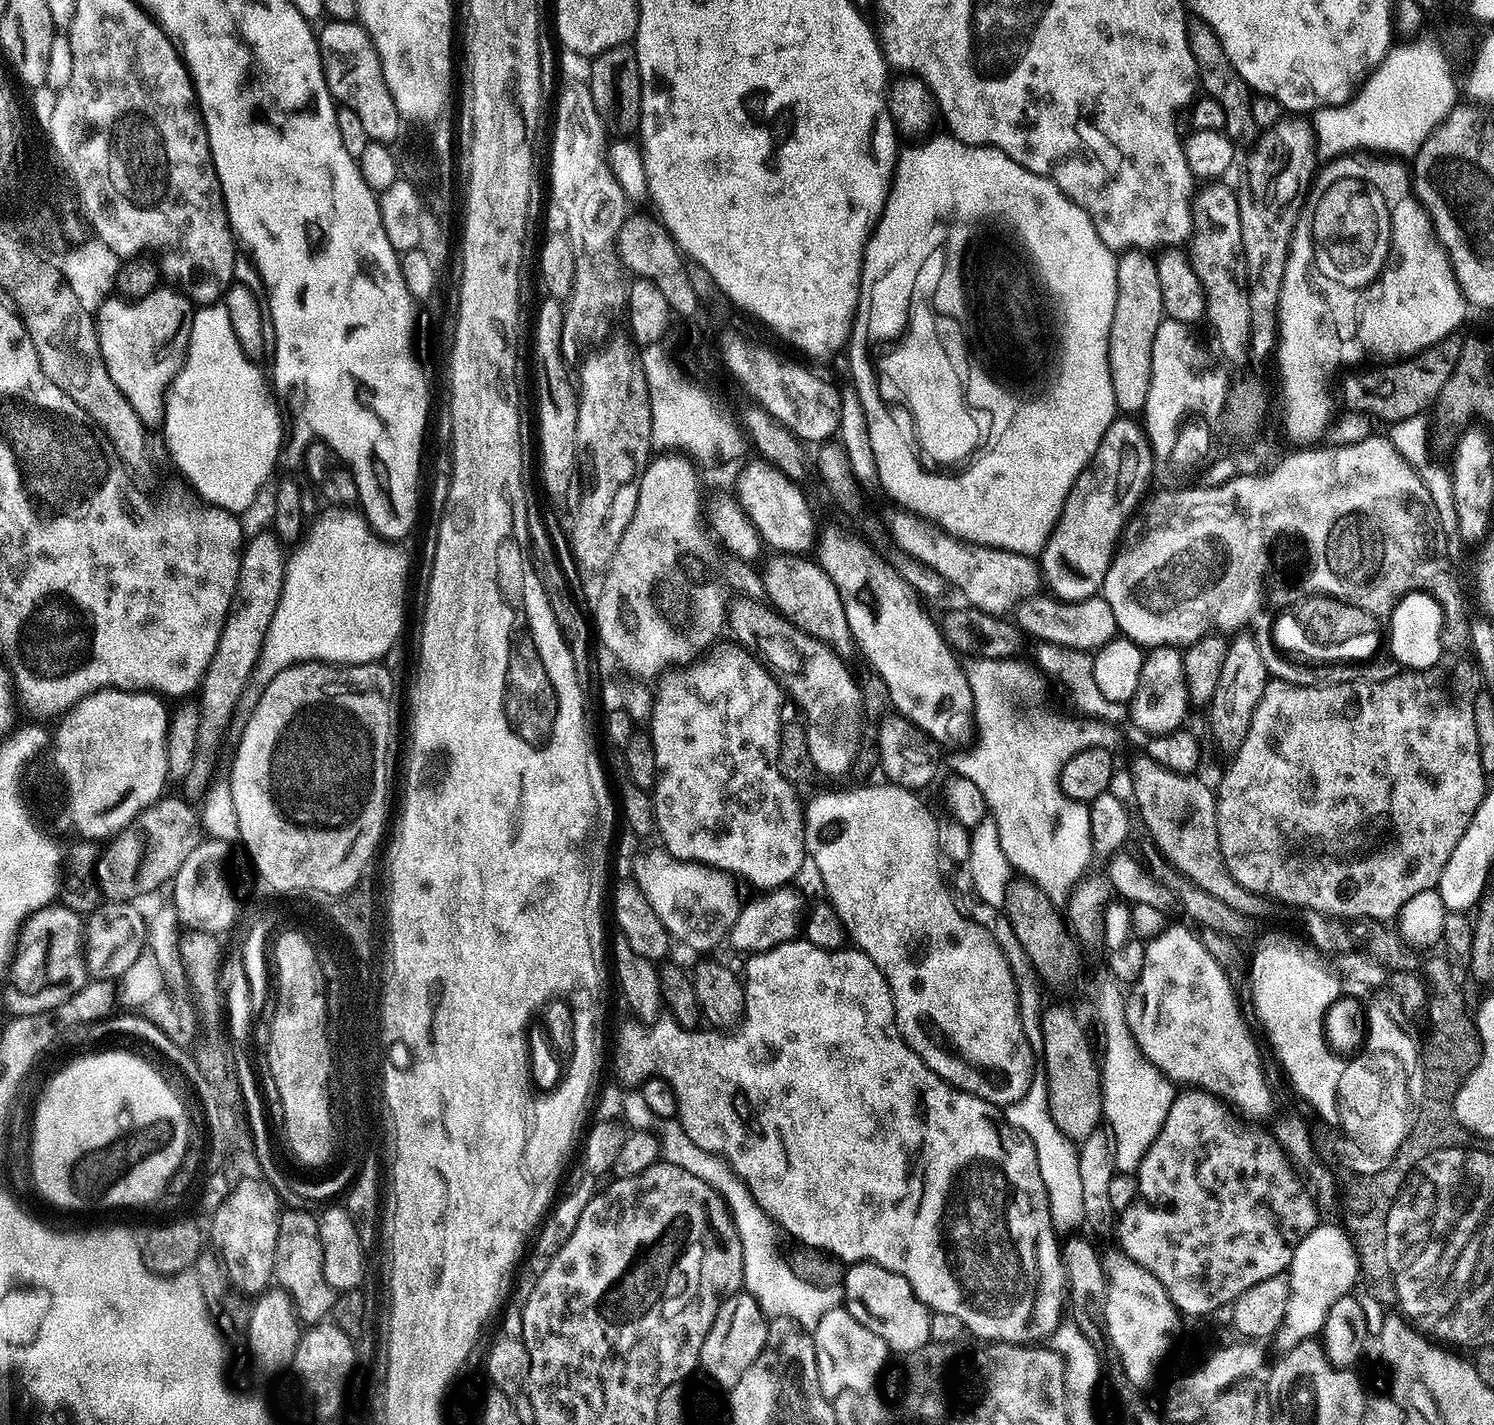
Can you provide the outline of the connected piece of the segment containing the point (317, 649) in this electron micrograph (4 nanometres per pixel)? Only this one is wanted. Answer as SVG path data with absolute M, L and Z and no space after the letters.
M328 510L330 512L326 513L324 517L321 518L320 521L317 522L316 525L309 527L306 532L306 539L308 538L308 541L305 542L304 545L301 546L300 549L297 550L296 553L289 555L287 557L287 568L285 570L285 578L284 578L284 585L281 588L281 596L280 601L277 604L277 610L276 613L273 616L273 620L269 624L269 630L267 634L265 635L264 640L264 647L262 648L260 652L260 659L258 663L258 676L260 674L261 681L267 682L269 680L273 680L275 676L279 674L282 670L286 670L288 667L291 666L291 664L302 664L310 660L319 660L325 664L338 664L338 665L345 665L345 664L374 664L380 661L383 661L385 657L389 655L393 651L392 648L396 644L396 639L400 636L400 631L404 628L404 591L408 588L408 556L404 552L399 552L397 545L392 542L387 542L385 540L381 540L379 536L376 535L375 532L373 532L370 525L368 525L368 521L364 519L363 515L360 515L357 511L354 513L354 510Z

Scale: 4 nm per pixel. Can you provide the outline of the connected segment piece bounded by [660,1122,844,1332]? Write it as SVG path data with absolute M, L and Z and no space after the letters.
M668 1122L661 1131L661 1159L670 1165L680 1166L696 1178L702 1178L707 1185L719 1193L728 1207L743 1252L743 1289L758 1302L764 1314L770 1318L788 1316L799 1322L804 1329L814 1332L822 1316L843 1303L844 1291L841 1285L834 1287L814 1287L804 1279L798 1278L789 1268L787 1259L778 1250L776 1244L777 1225L757 1204L745 1185L724 1157L704 1151L691 1142L689 1135L682 1130L678 1122Z

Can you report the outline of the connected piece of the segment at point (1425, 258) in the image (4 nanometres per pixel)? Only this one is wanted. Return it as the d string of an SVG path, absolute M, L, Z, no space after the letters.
M1419 200L1398 204L1398 244L1386 244L1386 258L1372 282L1364 284L1362 296L1368 302L1364 308L1372 308L1364 310L1366 318L1360 326L1364 349L1396 348L1395 355L1400 358L1448 339L1470 312L1452 263Z

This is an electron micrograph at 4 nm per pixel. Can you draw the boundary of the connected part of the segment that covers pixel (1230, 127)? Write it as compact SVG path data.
M1189 19L1186 24L1188 30L1188 41L1194 54L1196 69L1200 74L1198 81L1203 95L1214 102L1218 102L1222 108L1225 124L1223 133L1229 137L1236 146L1248 144L1255 145L1262 129L1254 122L1254 110L1252 109L1252 97L1254 95L1248 83L1234 70L1230 58L1226 58L1226 50L1222 50L1220 39L1216 37L1216 32L1208 25L1205 20Z

